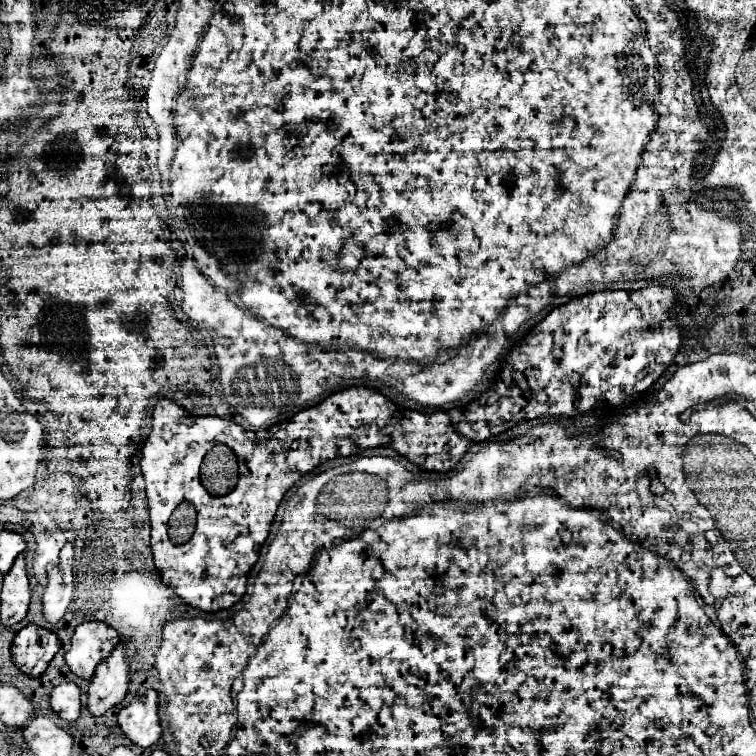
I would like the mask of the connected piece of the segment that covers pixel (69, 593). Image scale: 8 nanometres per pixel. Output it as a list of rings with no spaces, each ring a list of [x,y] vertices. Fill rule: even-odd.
[[[59,571],[49,577],[49,583],[43,593],[43,615],[49,623],[57,623],[63,619],[69,603],[73,601],[75,577],[71,571]]]

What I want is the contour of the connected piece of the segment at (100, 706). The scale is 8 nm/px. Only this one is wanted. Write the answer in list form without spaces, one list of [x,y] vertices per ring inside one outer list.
[[[119,643],[107,663],[99,665],[95,679],[89,683],[87,709],[91,715],[105,715],[109,709],[115,709],[123,703],[129,687],[127,673],[129,667],[125,663],[125,643]]]

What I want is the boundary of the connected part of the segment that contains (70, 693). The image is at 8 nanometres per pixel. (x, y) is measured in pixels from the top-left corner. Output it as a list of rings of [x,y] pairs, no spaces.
[[[61,683],[51,691],[51,709],[65,721],[75,721],[81,711],[81,691],[75,683]]]

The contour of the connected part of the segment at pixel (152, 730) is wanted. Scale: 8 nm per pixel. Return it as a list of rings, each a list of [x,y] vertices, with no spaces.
[[[139,689],[131,703],[117,715],[117,723],[127,739],[143,749],[155,745],[161,737],[159,713],[157,713],[157,691]]]

